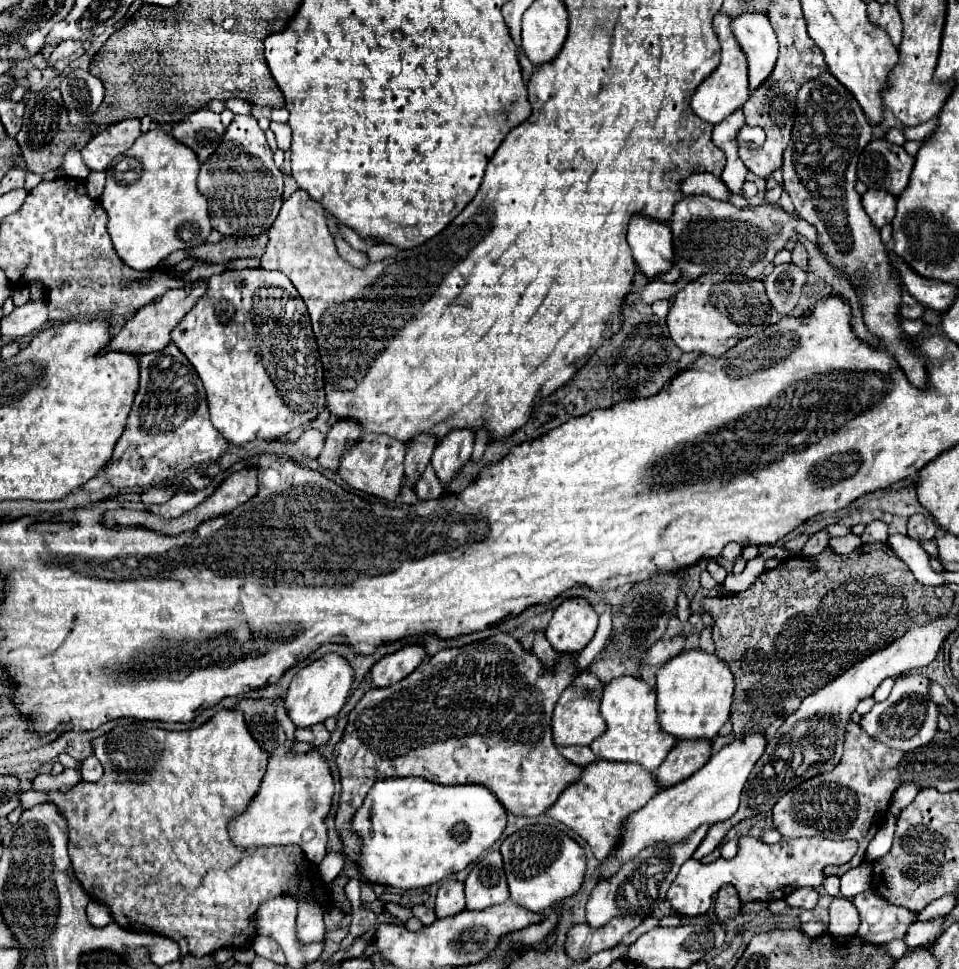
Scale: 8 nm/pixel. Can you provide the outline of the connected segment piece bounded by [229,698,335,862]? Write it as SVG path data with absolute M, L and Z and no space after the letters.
M283 698L277 700L275 704L277 704L277 718L285 728L287 740L271 754L259 794L255 796L255 800L251 800L249 808L241 816L231 820L229 832L235 844L239 844L241 848L299 844L303 846L303 852L309 856L309 860L321 862L327 848L325 818L331 810L335 794L331 768L317 748L311 748L309 752L303 754L293 752L295 726L291 726L291 722L285 716Z

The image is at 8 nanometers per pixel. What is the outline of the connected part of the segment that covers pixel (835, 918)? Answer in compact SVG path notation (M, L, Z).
M835 898L829 906L829 932L835 936L855 936L859 928L859 914L851 900Z

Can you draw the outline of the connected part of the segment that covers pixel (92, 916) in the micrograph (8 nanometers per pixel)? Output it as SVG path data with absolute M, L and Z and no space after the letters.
M89 902L87 918L89 918L89 922L93 922L93 926L107 926L109 924L109 912L105 908L91 908L91 902Z

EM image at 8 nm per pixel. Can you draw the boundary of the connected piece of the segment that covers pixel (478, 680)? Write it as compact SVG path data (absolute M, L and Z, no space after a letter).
M497 634L489 640L483 642L475 642L463 648L451 648L451 650L441 650L437 652L433 658L429 658L427 664L417 666L405 680L389 686L389 688L371 688L359 702L357 706L349 712L347 718L347 726L343 732L341 742L335 748L335 762L341 770L341 784L343 784L343 794L341 794L341 802L339 802L339 810L337 810L337 830L339 836L343 840L343 844L347 844L347 852L351 852L351 860L355 860L355 856L359 856L357 848L359 848L359 840L355 840L355 836L351 836L349 832L349 824L351 824L351 816L355 814L355 810L363 804L365 800L365 792L371 788L371 784L383 776L421 776L427 778L429 782L435 784L445 784L445 786L459 786L459 784L481 784L487 790L491 790L495 794L495 798L503 804L503 808L513 814L513 816L539 816L543 812L547 812L559 798L559 794L569 786L575 784L583 772L583 766L577 766L569 760L565 760L551 738L551 714L553 714L553 706L559 698L559 694L573 682L573 678L577 676L575 672L575 656L569 654L561 654L559 660L559 668L555 672L545 672L541 662L535 658L535 654L531 650L525 650L517 640L513 640L509 634Z

